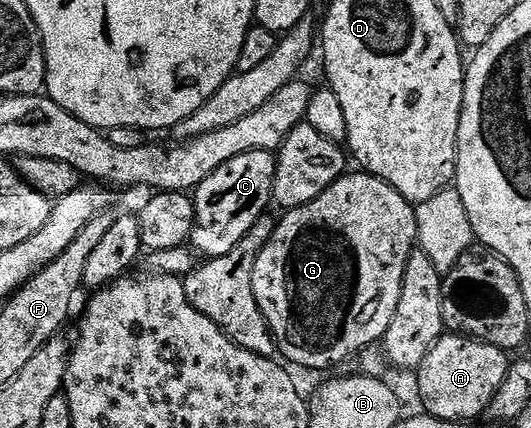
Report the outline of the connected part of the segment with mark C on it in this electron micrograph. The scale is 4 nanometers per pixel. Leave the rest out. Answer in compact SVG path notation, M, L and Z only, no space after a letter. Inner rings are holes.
M269 151L245 152L224 162L224 166L220 166L211 176L204 178L202 185L192 192L194 225L190 231L189 247L194 247L206 260L215 260L229 254L250 233L255 222L263 219L264 212L261 212L261 208L272 200L275 163L275 157Z

